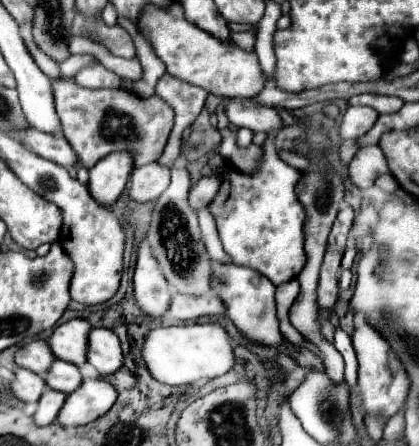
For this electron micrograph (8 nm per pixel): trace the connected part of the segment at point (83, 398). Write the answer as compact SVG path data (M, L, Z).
M85 379L79 389L67 395L57 421L63 427L87 425L105 415L117 399L115 387L105 379Z

